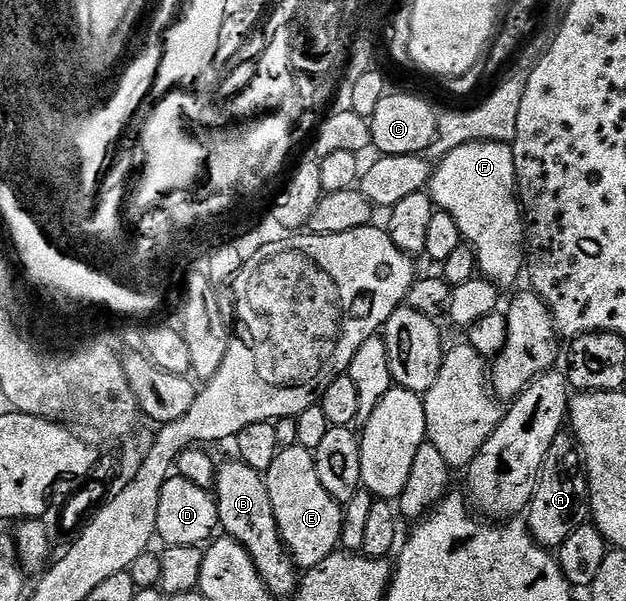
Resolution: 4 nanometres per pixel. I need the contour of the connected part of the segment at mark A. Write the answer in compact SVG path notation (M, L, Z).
M569 432L555 436L545 457L541 474L537 477L537 487L527 507L529 535L540 546L556 548L575 532L575 528L586 525L589 512L589 480L582 469L581 451Z

